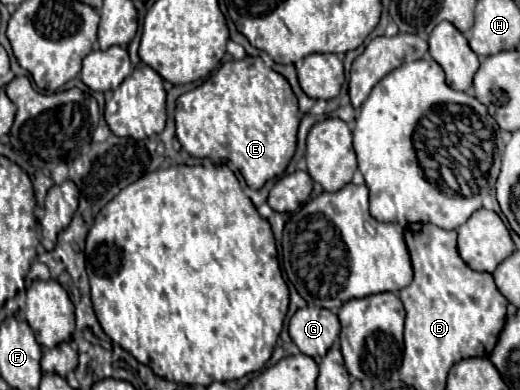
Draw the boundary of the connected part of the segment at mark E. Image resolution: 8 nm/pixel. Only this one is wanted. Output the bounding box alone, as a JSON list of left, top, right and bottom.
[175,56,301,190]

